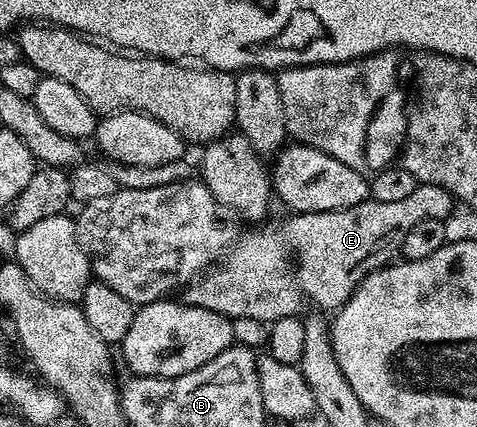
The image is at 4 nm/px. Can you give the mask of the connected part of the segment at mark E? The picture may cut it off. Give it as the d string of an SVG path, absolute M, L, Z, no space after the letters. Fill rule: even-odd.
M420 183L414 189L414 193L408 194L402 201L378 201L369 197L345 211L289 214L287 216L289 219L277 227L265 229L264 251L260 248L258 240L242 240L240 247L233 246L215 264L214 269L183 288L183 302L191 307L222 313L230 320L238 317L254 317L254 321L262 321L267 325L282 321L282 317L299 316L300 310L304 307L304 298L308 298L316 306L313 308L321 312L335 313L356 292L356 286L364 278L380 267L389 266L401 254L403 241L414 225L424 220L445 220L453 206L454 197L449 191L438 185Z

